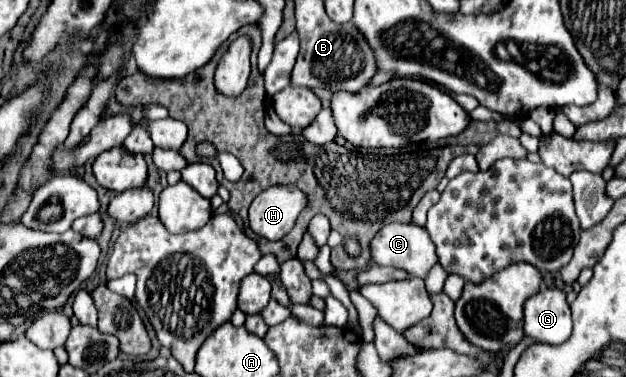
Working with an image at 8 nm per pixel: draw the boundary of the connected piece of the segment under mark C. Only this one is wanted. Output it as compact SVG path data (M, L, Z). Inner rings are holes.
M401 222L385 224L375 234L369 248L371 248L371 262L373 264L401 268L401 270L405 270L405 272L409 272L411 276L417 276L417 278L425 278L429 274L429 270L433 268L433 264L437 262L435 244L429 238L429 232L425 228L413 224L413 222L409 222L409 224L401 224Z

